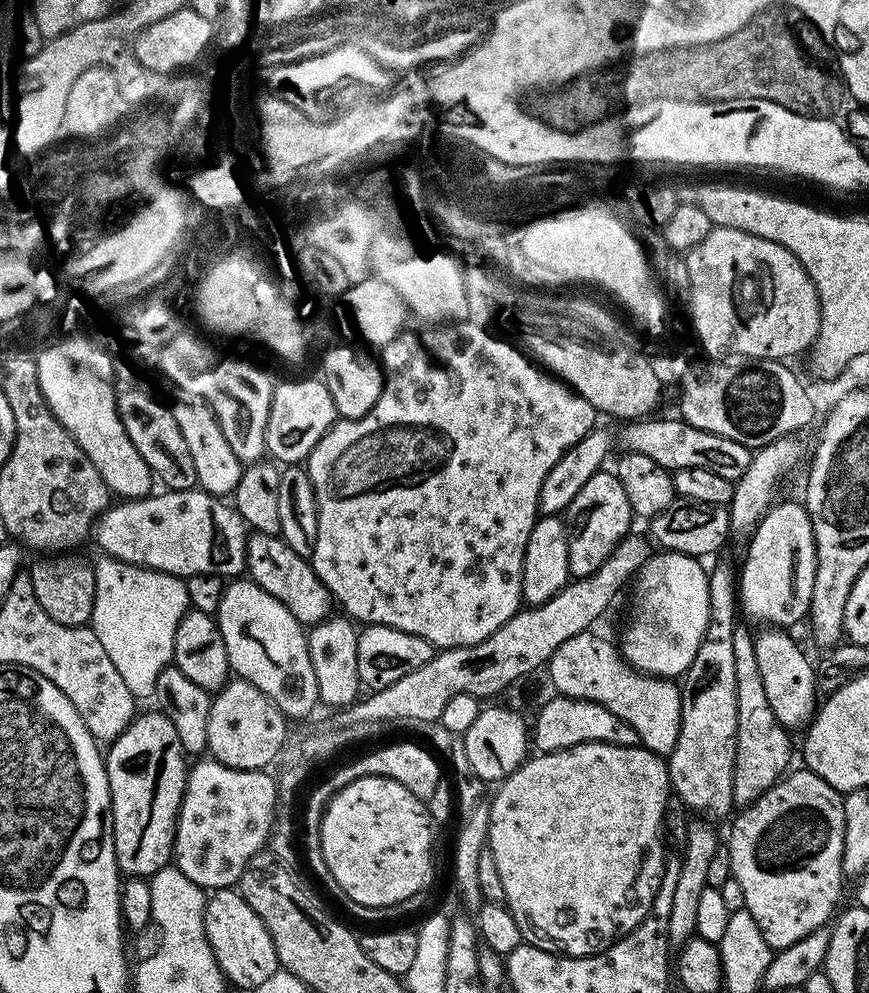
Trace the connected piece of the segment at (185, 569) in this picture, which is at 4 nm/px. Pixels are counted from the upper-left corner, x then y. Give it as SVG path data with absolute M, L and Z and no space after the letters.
M199 487L182 491L169 489L161 491L161 493L150 494L139 499L124 500L117 503L118 506L109 507L93 525L92 538L104 551L101 553L111 559L156 569L183 580L192 575L214 575L232 580L241 577L247 571L245 546L248 544L250 534L247 524L233 505L221 497L212 496L210 493L200 490Z

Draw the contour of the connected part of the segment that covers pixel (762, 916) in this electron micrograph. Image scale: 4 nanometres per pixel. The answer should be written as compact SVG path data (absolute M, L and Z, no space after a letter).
M797 768L797 772L789 771L758 799L735 813L736 821L726 840L730 850L732 878L742 886L744 907L750 914L754 914L754 922L758 922L762 938L766 938L774 950L794 946L798 938L806 938L806 934L825 927L837 911L840 887L846 883L842 870L844 796L808 768Z

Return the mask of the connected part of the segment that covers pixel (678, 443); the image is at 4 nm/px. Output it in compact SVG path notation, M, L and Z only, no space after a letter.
M641 418L639 420L633 420L631 422L625 423L623 425L624 428L620 432L620 440L618 436L618 444L621 444L621 449L633 452L634 454L646 454L646 458L651 458L654 463L656 463L656 467L667 470L669 473L673 473L678 471L680 468L697 468L698 470L710 470L714 474L718 474L721 478L726 478L730 481L737 481L742 478L742 474L744 473L744 466L746 463L746 449L742 446L742 442L732 441L730 438L719 436L716 433L708 433L706 430L698 430L694 426L690 426L686 421L681 420L679 418L673 418L673 420L652 420L656 418Z

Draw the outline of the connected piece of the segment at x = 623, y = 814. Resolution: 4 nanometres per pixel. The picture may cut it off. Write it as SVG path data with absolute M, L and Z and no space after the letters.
M579 744L573 748L563 748L561 752L546 752L525 759L516 771L499 781L497 788L500 789L497 790L496 797L491 797L490 800L492 809L486 848L494 858L494 866L498 866L498 875L502 877L504 904L510 914L514 914L514 922L518 922L520 935L527 943L539 944L542 948L566 956L593 956L600 949L607 948L627 932L634 930L638 922L642 922L642 918L650 910L664 873L666 849L660 845L659 832L664 811L668 808L670 787L668 766L661 757L655 756L649 748L643 746L627 748L613 744Z

